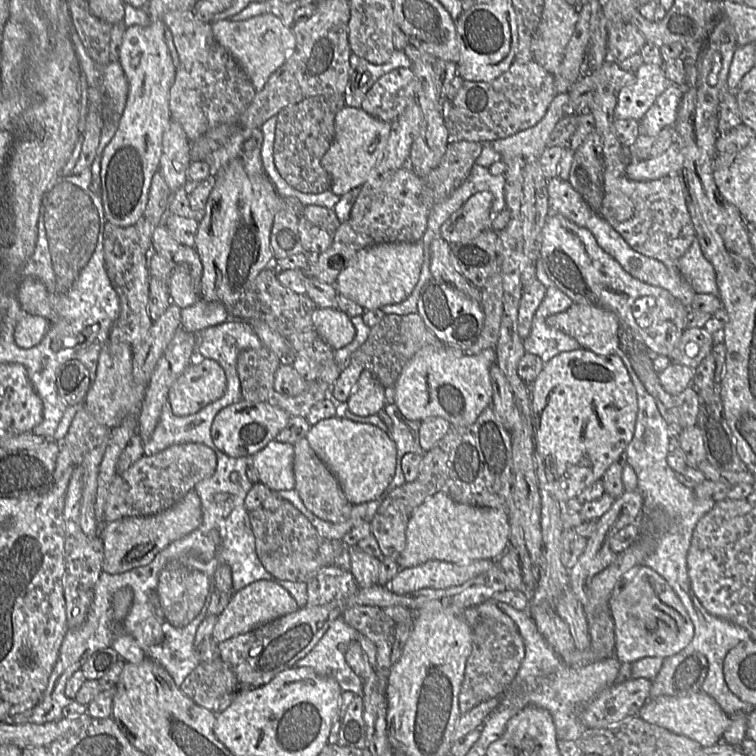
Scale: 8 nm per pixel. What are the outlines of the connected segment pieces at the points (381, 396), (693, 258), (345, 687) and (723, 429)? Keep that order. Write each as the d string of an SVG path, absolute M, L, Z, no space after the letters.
M363 369L352 393L345 402L357 416L375 415L386 405L385 388L366 369Z
M697 238L677 261L681 276L697 293L718 296L719 289L713 265L704 256Z
M341 617L337 618L330 624L328 630L315 647L305 657L300 659L296 666L309 667L318 675L332 677L337 681L342 691L350 691L354 692L356 695L361 695L363 690L363 681L357 674L355 674L345 660L346 650L352 641L359 642L362 649L366 652L370 669L371 667L376 668L376 647L374 643L345 623Z
M719 383L699 391L696 425L703 435L705 459L712 466L726 471L748 470L737 453L734 437L725 418Z

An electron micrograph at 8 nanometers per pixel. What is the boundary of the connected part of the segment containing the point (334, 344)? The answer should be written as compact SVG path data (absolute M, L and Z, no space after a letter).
M317 308L312 315L313 329L333 350L341 349L355 338L356 330L351 318L332 308Z

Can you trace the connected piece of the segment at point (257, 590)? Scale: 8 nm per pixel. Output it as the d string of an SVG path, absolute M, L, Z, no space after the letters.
M256 581L233 593L226 608L218 615L212 636L216 642L220 643L298 609L299 607L290 593L275 581Z

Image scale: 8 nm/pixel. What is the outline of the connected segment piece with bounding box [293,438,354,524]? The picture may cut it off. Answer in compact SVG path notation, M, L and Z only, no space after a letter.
M307 439L299 440L293 447L294 490L299 494L306 509L324 521L334 524L345 522L350 517L354 505L346 498L336 477L317 456Z

